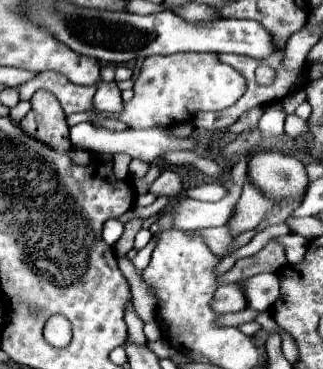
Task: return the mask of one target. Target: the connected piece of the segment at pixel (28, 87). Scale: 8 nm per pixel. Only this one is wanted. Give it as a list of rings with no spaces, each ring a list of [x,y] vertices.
[[[52,71],[38,73],[34,79],[22,83],[16,89],[20,93],[20,99],[24,99],[24,101],[30,100],[33,94],[40,89],[52,91],[58,97],[58,101],[62,103],[62,109],[66,115],[80,113],[80,111],[94,111],[92,97],[94,97],[96,87],[74,85],[68,79],[64,79],[64,75],[60,75],[60,73],[52,73]]]

